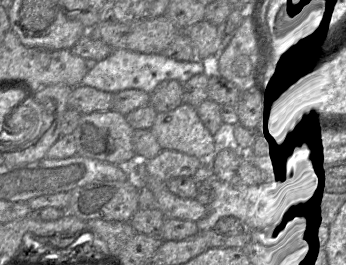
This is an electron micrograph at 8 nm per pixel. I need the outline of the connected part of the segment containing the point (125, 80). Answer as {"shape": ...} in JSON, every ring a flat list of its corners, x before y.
{"shape":[[116,48,108,57,97,61,97,64,88,70,81,84,112,94,129,89,139,89,151,94,163,81,174,79,183,84,194,75,208,70,209,64,204,60,188,62,174,59,164,53,143,53]]}

